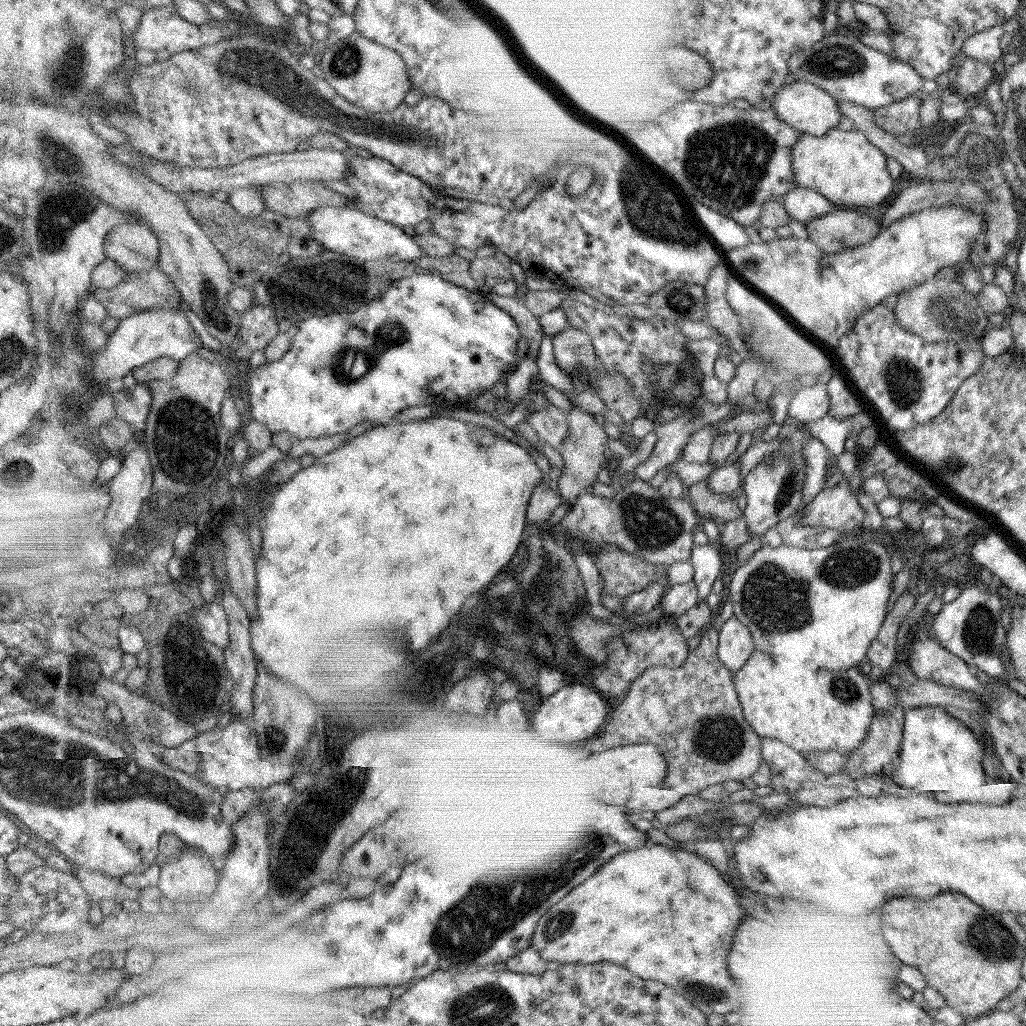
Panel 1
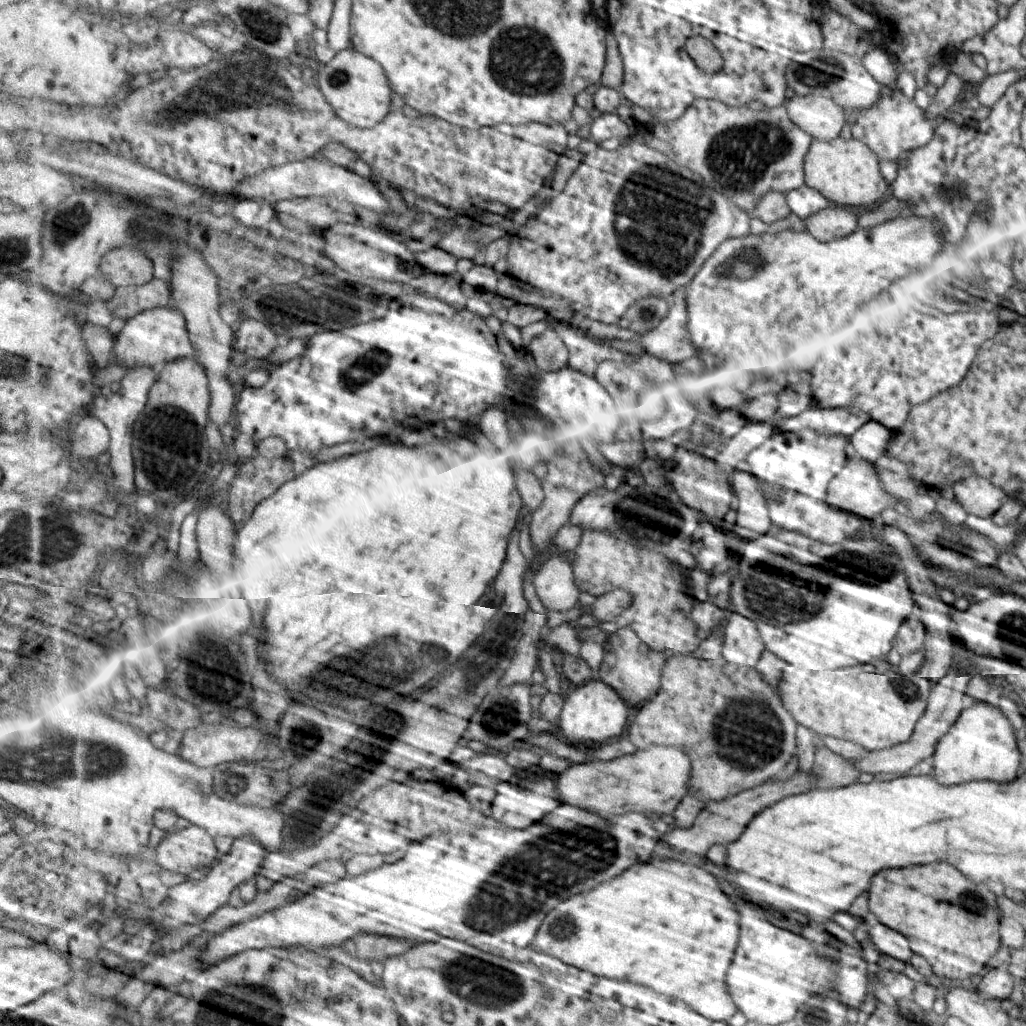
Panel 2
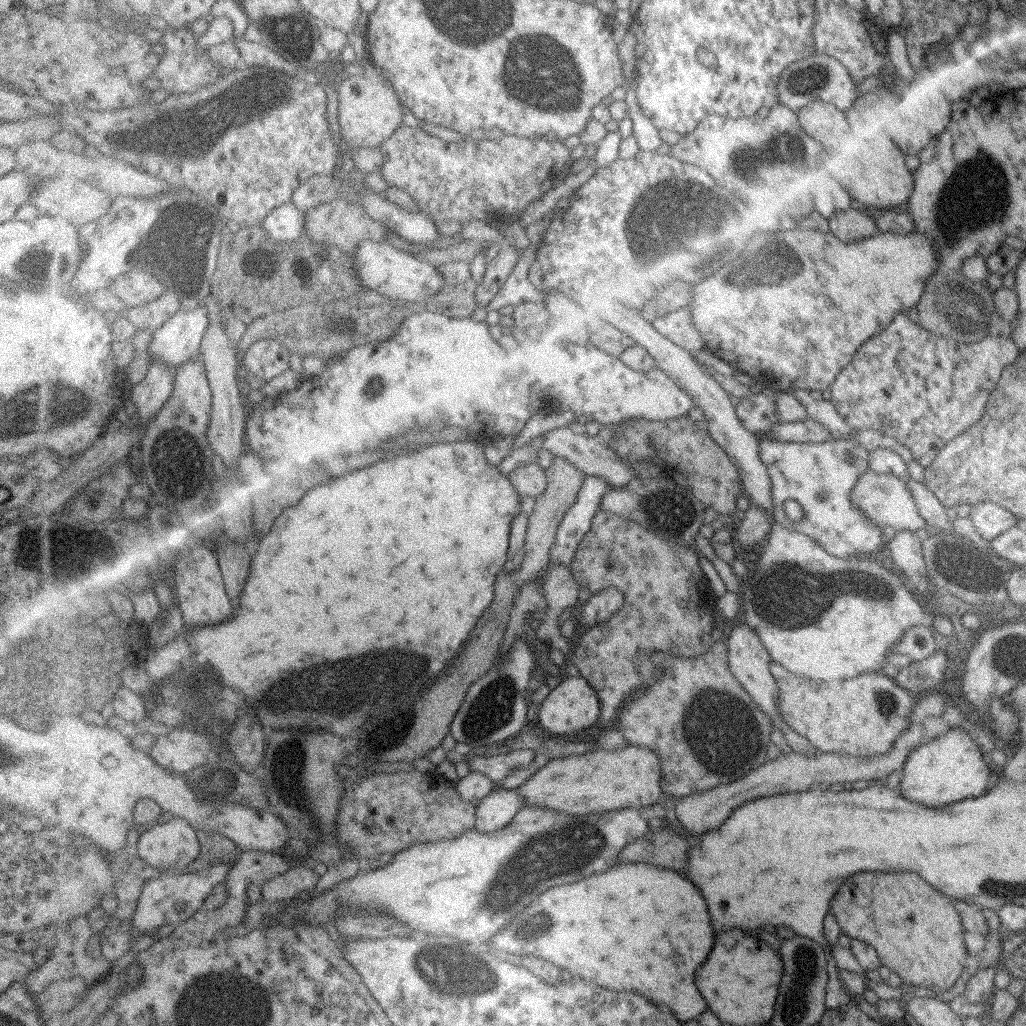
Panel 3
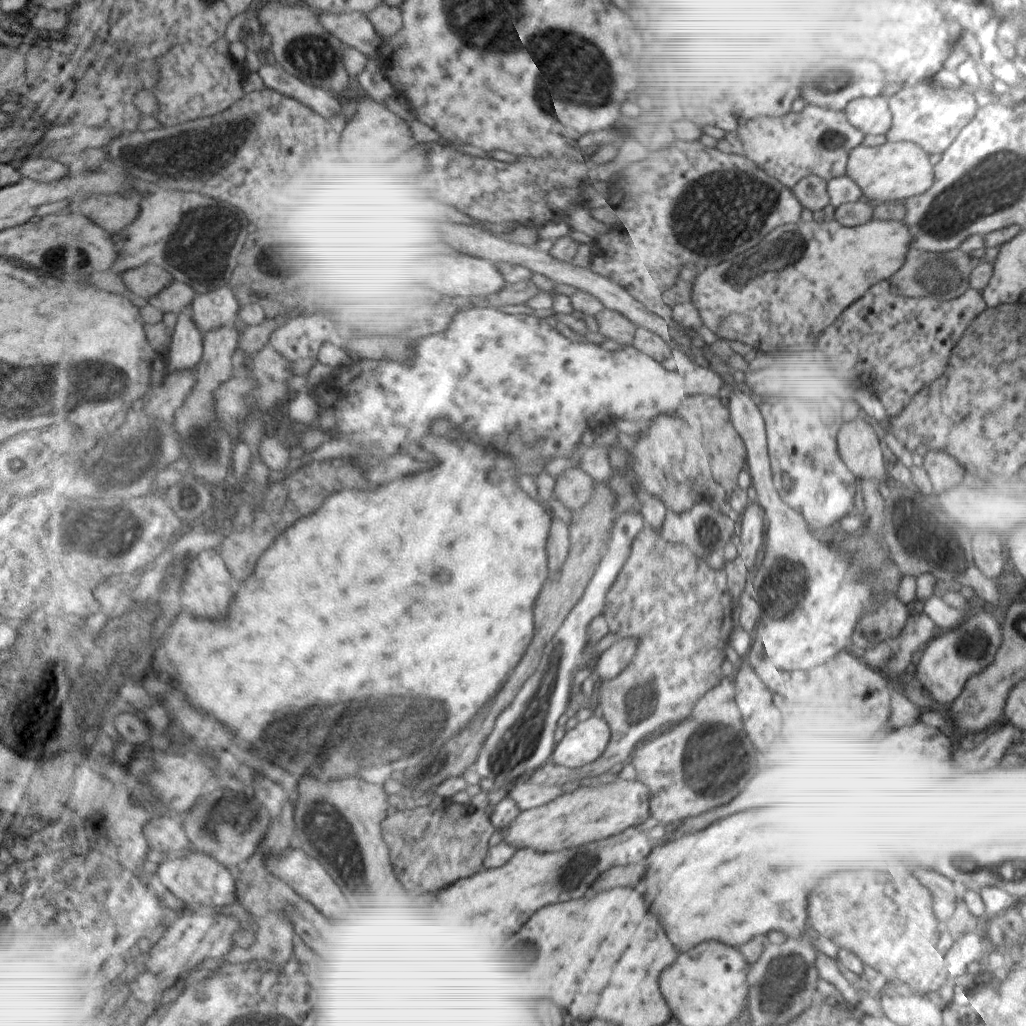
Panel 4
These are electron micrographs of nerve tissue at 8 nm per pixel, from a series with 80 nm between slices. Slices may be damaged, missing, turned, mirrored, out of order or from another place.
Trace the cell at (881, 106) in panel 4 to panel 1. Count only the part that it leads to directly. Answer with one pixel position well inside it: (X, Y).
(807, 107)

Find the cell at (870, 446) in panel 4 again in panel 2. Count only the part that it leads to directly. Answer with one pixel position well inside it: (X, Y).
(855, 490)

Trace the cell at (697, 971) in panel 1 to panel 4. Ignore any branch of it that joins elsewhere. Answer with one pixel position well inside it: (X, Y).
(605, 954)

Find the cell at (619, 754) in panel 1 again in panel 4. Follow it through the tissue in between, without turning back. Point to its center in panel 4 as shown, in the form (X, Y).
(582, 816)

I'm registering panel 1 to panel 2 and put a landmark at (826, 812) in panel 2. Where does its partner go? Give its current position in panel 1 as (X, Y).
(822, 823)

